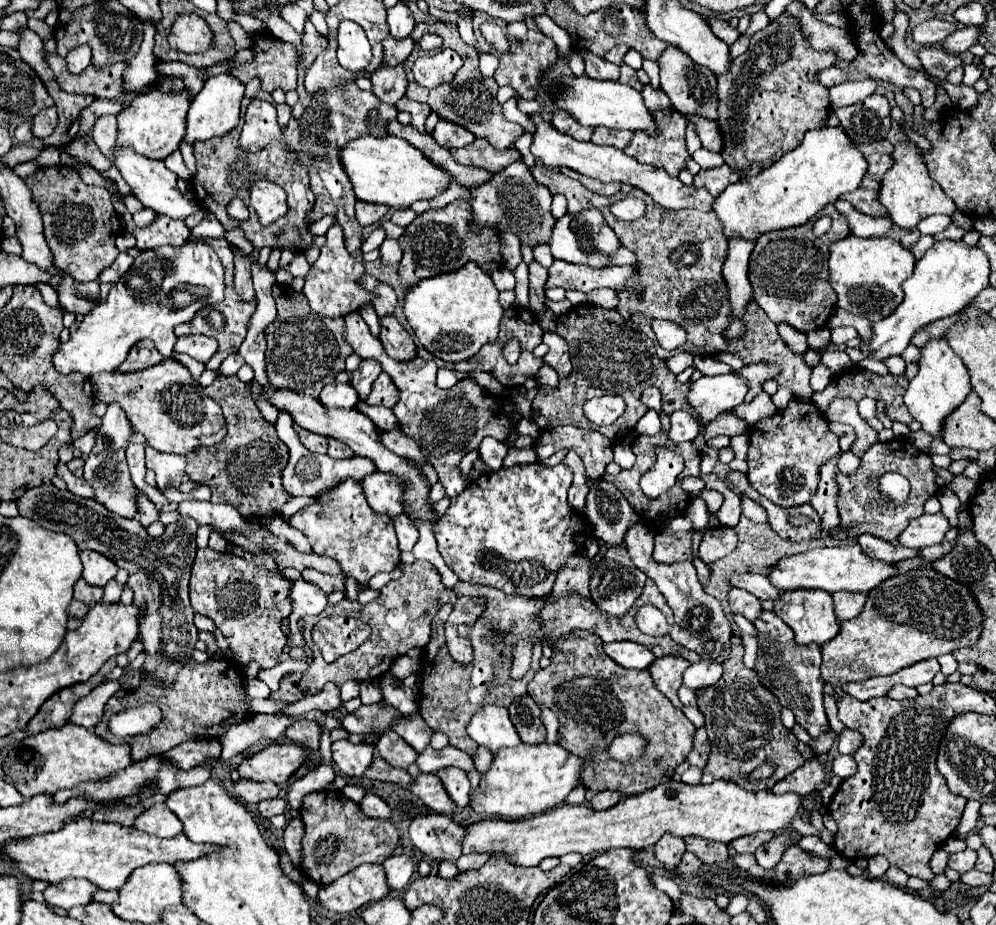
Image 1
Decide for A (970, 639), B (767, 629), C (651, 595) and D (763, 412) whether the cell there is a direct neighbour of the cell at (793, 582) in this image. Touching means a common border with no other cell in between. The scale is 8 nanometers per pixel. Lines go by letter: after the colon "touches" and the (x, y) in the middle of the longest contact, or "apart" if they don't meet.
A: touches (881, 582)
B: apart
C: apart
D: apart

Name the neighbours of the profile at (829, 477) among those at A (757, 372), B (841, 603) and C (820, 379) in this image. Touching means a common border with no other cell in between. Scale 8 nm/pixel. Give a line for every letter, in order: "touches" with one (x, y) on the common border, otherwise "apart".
A: apart
B: apart
C: apart

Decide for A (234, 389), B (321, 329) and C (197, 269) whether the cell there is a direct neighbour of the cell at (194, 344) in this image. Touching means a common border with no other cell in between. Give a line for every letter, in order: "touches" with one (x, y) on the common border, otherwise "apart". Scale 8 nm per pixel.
A: apart
B: apart
C: touches (186, 353)

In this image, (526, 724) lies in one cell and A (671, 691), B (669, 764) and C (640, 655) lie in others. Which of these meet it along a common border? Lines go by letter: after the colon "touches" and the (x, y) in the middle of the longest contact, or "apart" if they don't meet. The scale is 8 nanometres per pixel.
A: apart
B: touches (533, 699)
C: apart

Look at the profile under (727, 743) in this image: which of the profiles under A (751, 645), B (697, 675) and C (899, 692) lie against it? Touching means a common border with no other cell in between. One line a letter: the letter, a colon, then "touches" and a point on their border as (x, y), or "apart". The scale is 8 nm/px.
A: touches (745, 654)
B: touches (714, 683)
C: apart

